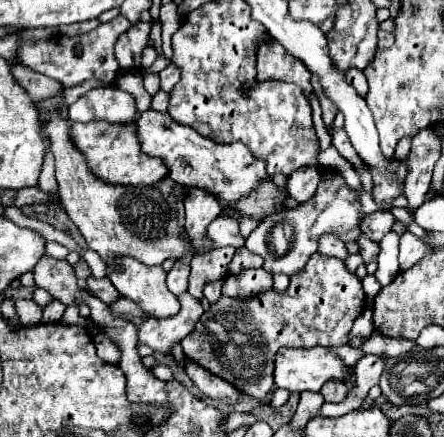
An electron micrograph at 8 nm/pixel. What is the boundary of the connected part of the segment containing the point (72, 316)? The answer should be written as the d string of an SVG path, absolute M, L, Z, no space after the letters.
M68 306L66 312L64 312L64 316L62 316L62 322L64 324L82 324L82 326L86 326L88 318L82 318L78 314L78 306Z

